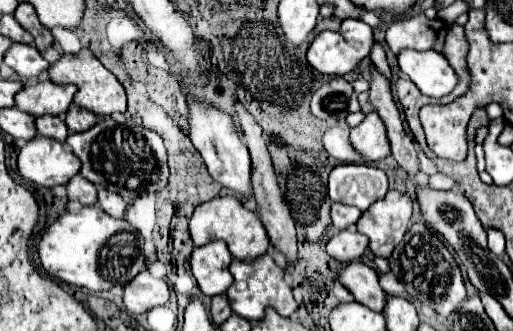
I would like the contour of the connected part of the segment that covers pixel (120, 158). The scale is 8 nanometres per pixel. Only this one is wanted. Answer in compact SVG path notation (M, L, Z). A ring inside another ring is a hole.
M105 118L99 120L87 132L71 134L65 142L71 146L73 154L83 162L81 176L91 180L95 186L121 194L127 200L137 198L145 190L159 192L167 184L167 150L163 146L163 138L151 130L145 130L141 126L121 126L111 118Z

